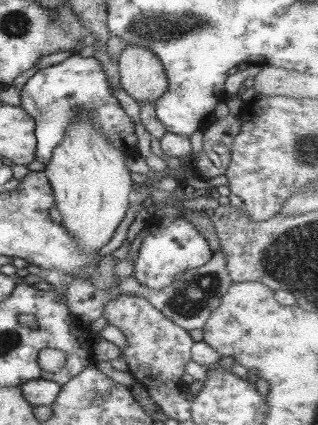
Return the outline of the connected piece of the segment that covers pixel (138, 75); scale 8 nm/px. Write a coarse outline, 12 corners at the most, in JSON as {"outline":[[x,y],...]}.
{"outline":[[127,44],[118,61],[123,90],[142,106],[169,93],[161,60]]}

